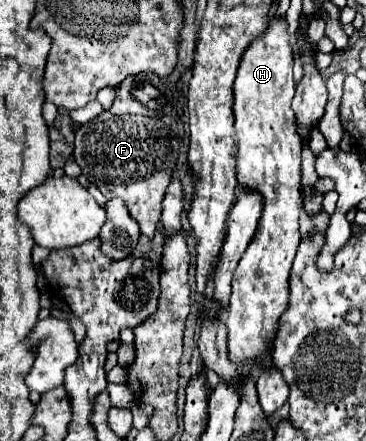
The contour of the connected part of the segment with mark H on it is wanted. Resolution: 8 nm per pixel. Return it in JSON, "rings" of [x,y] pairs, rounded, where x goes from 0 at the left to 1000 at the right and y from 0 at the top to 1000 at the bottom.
{"rings":[[[743,41],[716,82],[689,91],[667,113],[656,136],[645,181],[639,181],[639,295],[650,308],[650,413],[656,426],[699,431],[721,444],[721,481],[699,522],[689,553],[672,562],[661,590],[634,630],[634,671],[617,717],[623,739],[623,794],[628,816],[656,825],[672,812],[710,816],[721,830],[738,830],[732,780],[754,762],[760,721],[787,694],[787,617],[809,580],[820,531],[814,531],[814,490],[820,490],[820,336],[825,317],[814,308],[809,259],[798,254],[803,222],[803,181],[798,181],[803,122],[792,104],[787,50],[781,41]]]}

